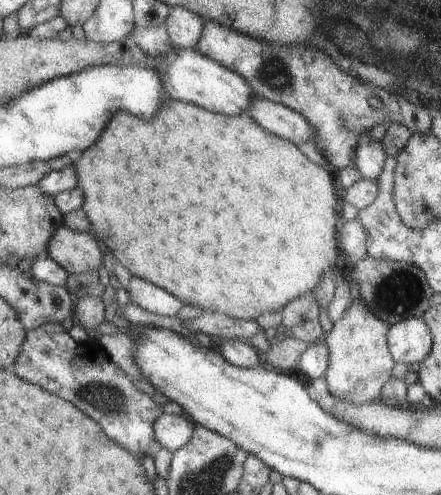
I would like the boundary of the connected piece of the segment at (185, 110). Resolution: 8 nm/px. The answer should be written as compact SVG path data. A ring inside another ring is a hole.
M163 100L157 114L149 120L139 120L133 114L127 112L115 112L107 124L107 128L101 132L95 144L91 144L87 150L73 155L74 171L77 170L77 188L83 194L83 206L80 208L85 212L95 236L103 242L105 250L123 264L131 276L143 278L165 292L171 292L175 298L179 298L183 304L197 306L211 312L221 312L225 316L243 318L243 320L255 321L263 312L281 311L281 308L294 300L309 294L317 286L323 270L333 268L337 258L336 230L339 225L337 221L337 200L333 194L333 182L329 174L317 166L291 142L281 140L273 134L263 132L251 118L245 114L235 116L221 116L211 114L203 108L175 102L175 100Z

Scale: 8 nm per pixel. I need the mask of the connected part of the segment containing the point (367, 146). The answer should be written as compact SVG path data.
M367 133L359 136L357 146L355 146L354 168L359 172L361 179L377 182L379 172L381 172L386 158L380 142L371 140Z

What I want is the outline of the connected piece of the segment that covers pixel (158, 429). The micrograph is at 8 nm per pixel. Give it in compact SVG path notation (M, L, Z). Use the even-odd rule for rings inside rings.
M161 413L152 422L152 438L159 446L173 452L189 440L193 429L193 422L185 414Z

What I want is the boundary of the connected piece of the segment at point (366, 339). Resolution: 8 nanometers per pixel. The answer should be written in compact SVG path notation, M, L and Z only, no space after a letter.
M355 294L349 306L345 308L345 312L332 324L331 330L326 332L321 339L328 351L328 364L323 378L325 378L325 386L329 395L333 396L335 401L343 400L343 402L355 404L355 406L378 400L381 388L389 380L391 368L394 364L386 344L387 330L389 330L390 325L373 316Z

